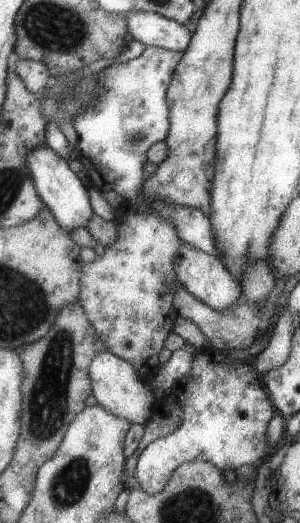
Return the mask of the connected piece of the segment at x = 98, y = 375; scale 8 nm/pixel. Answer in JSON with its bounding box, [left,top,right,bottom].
[89,351,152,424]

